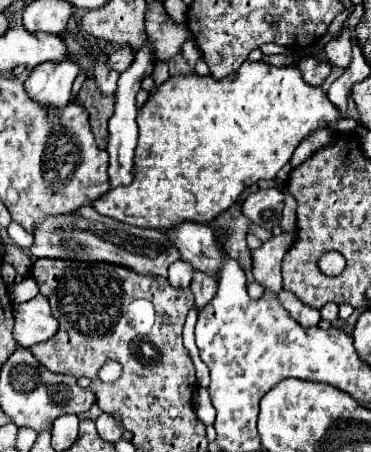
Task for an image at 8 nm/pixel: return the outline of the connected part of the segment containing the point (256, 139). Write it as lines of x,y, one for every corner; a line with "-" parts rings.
247,60
245,64
241,64
241,70
237,70
233,76
227,76
223,80
215,80
213,76
199,76
199,74
169,76
161,86
155,88
155,92
149,96
149,100
137,112
139,142
137,142
135,158
133,158
133,182
129,186
111,188
105,196
101,196
99,200
93,200
91,206
103,216
109,216
109,218
119,220
123,224
131,224
131,226
139,226
139,228
163,228
165,230
165,228
179,226
187,220
197,222
197,224
209,224
219,214
229,210
237,202
237,198
241,196
241,192
245,188
249,188
251,184
255,184
259,180
275,178
275,174
291,160
297,144
303,138
307,138
311,132
315,132
319,128
329,128
329,120
339,120
339,118
341,116
339,116
337,108
331,104
331,100
327,98
327,94
321,88
311,88
309,84
305,84
301,80
301,72
297,66
277,68
277,66
269,66
267,62
249,62

